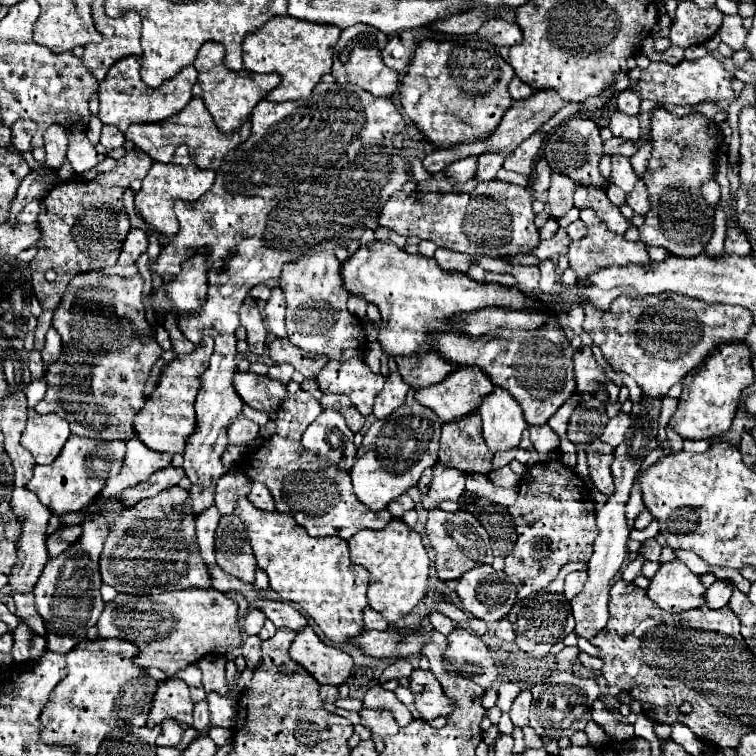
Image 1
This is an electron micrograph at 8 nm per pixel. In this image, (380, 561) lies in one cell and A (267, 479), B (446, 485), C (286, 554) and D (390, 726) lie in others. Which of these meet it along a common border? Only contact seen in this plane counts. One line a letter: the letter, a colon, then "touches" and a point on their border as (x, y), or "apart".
A: touches (369, 529)
B: apart
C: touches (363, 567)
D: apart

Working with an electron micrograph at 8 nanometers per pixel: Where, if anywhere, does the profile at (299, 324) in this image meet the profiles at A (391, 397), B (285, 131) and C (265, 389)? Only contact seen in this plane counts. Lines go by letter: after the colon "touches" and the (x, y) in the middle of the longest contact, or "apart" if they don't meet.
A: touches (378, 393)
B: touches (301, 256)
C: apart

